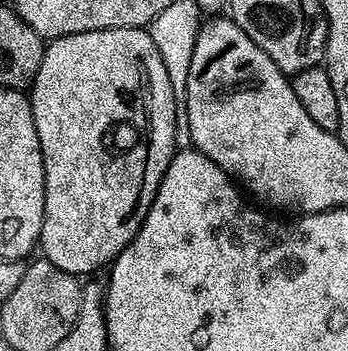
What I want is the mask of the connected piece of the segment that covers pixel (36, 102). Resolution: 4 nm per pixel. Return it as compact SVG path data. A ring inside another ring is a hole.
M137 26L90 30L50 39L43 51L41 68L37 68L37 76L31 81L29 97L33 124L37 124L37 140L41 144L41 156L45 168L45 216L41 224L38 249L43 250L42 257L48 262L57 264L57 268L61 268L61 272L69 272L76 276L91 274L94 270L101 269L102 266L103 269L110 267L111 263L115 261L115 257L129 244L129 240L133 240L133 236L137 236L137 232L157 196L157 188L165 176L165 168L169 168L171 157L177 153L174 142L174 92L157 45L146 29Z

